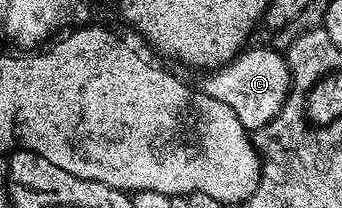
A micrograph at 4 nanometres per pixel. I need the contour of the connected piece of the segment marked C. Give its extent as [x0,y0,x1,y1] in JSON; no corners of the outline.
[201,46,291,130]

